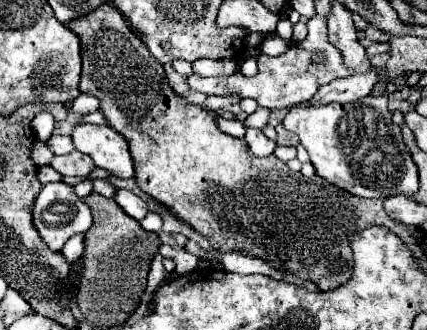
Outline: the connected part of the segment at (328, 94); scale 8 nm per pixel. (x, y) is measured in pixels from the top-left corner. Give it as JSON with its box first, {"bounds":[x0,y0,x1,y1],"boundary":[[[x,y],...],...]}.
{"bounds":[308,69,380,105],"boundary":[[[372,69],[366,73],[356,73],[344,79],[334,79],[328,85],[322,85],[318,89],[318,95],[314,95],[308,105],[312,103],[352,103],[362,97],[368,97],[374,85],[380,81],[380,71]]]}

